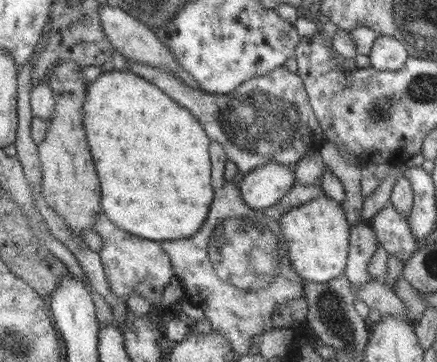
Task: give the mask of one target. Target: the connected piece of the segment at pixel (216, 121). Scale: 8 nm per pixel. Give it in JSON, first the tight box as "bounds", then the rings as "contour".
{"bounds":[125,59,326,175],"contour":[[[126,59],[125,67],[134,75],[152,82],[160,91],[177,101],[200,122],[211,141],[218,142],[223,148],[223,154],[228,161],[233,162],[242,175],[251,169],[268,162],[278,165],[294,166],[304,155],[316,153],[320,144],[326,141],[320,129],[305,92],[302,80],[298,74],[288,72],[284,66],[275,67],[270,73],[241,83],[237,93],[216,95],[188,87],[180,78],[165,69]]]}

